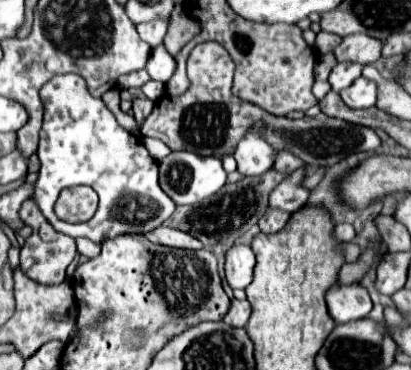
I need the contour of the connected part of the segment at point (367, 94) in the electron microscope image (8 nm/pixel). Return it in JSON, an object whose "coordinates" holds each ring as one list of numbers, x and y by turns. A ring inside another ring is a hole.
{"coordinates":[[358,77,348,89,344,89,344,93,340,93,340,97,352,109,374,107,376,99,378,99,378,83,364,79,364,77]]}

